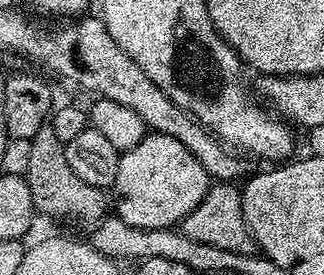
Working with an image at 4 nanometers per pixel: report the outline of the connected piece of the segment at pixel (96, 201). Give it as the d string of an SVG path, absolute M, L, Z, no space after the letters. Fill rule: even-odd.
M48 125L35 132L29 143L31 152L24 177L31 188L33 208L38 215L46 214L49 218L66 218L69 222L89 222L88 224L96 224L106 217L106 191L102 187L87 184L87 180L79 180L79 176L71 172L71 164L67 164L63 153L63 144Z

